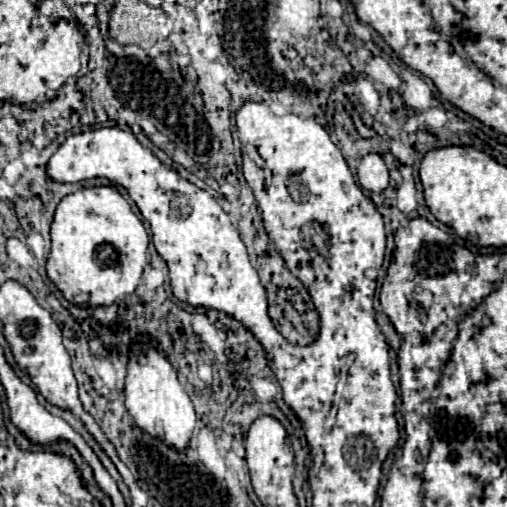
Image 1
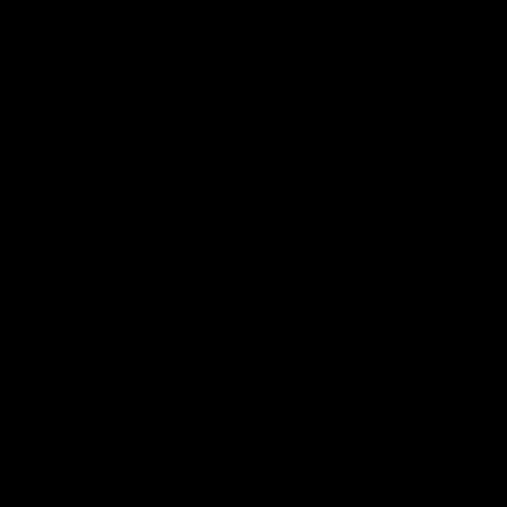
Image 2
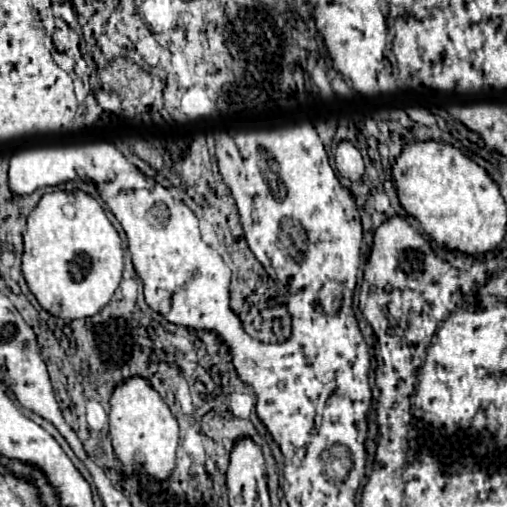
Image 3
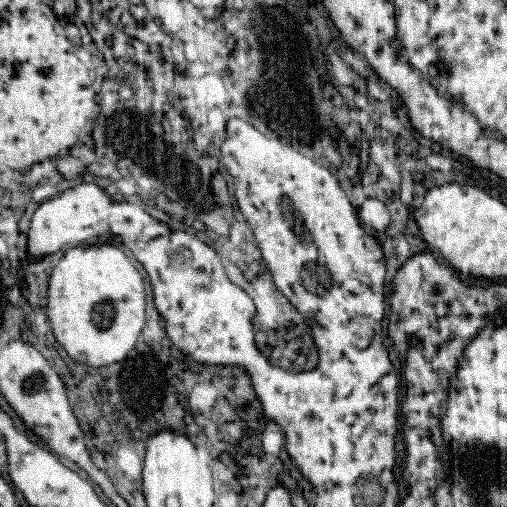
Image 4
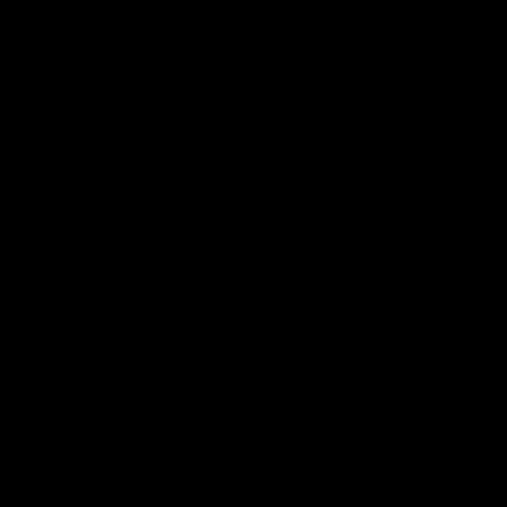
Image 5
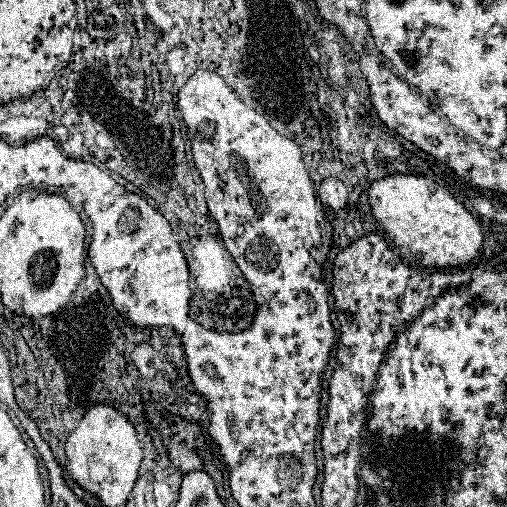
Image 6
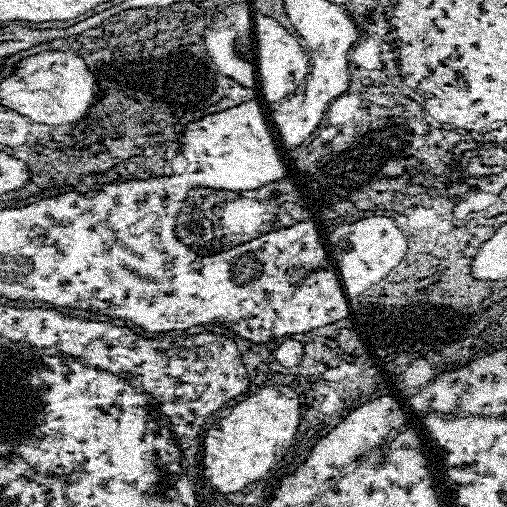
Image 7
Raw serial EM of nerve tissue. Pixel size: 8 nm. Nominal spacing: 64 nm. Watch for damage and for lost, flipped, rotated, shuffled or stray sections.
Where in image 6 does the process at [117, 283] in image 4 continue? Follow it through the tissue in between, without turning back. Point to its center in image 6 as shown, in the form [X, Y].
[39, 244]

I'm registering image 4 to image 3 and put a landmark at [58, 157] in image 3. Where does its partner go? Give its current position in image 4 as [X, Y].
[83, 215]

